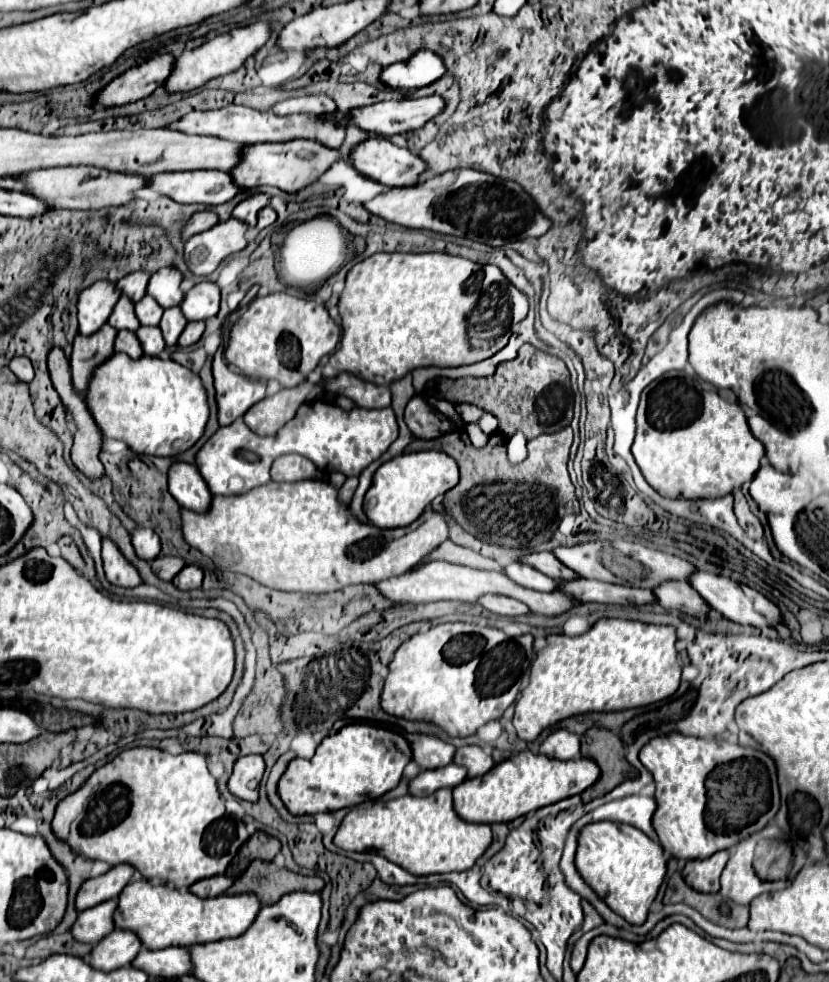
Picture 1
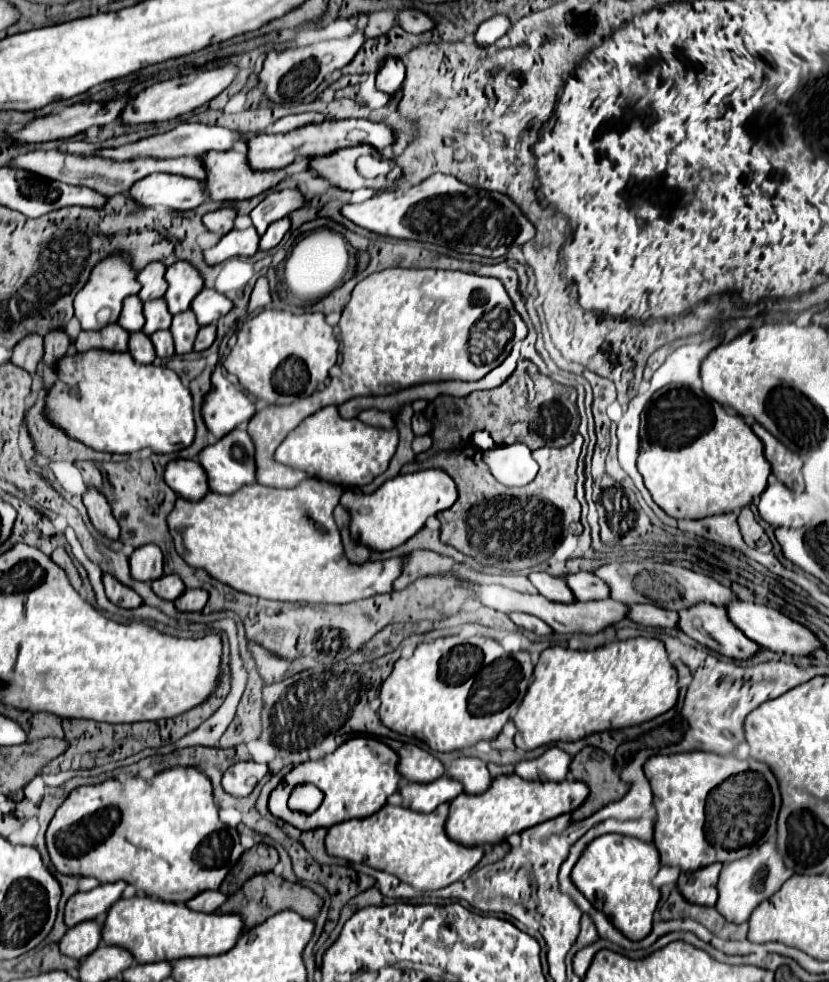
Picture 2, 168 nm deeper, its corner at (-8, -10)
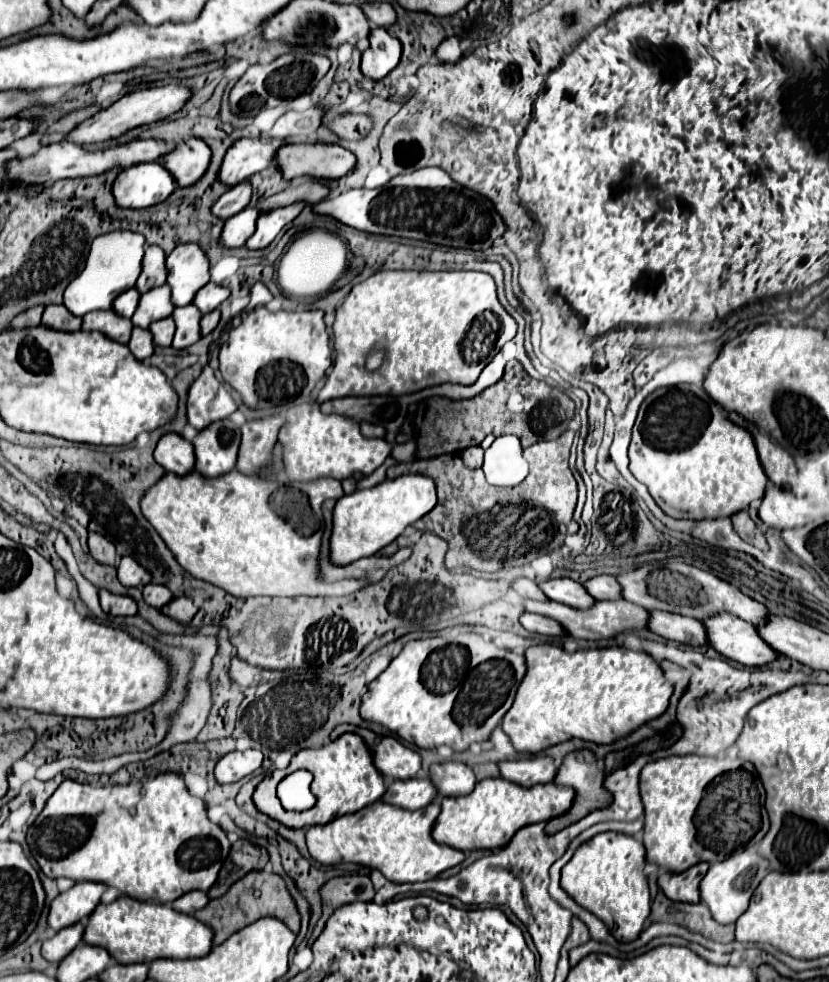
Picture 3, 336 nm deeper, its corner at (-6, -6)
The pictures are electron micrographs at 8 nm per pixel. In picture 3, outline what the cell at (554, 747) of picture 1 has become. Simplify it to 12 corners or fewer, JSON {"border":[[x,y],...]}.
{"border":[[501,761],[501,777],[523,787],[549,783],[555,761]]}

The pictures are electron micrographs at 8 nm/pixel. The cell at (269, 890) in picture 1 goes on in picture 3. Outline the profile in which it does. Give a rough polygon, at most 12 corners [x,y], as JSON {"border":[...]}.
{"border":[[251,871],[195,917],[215,945],[261,917],[299,933],[283,877]]}

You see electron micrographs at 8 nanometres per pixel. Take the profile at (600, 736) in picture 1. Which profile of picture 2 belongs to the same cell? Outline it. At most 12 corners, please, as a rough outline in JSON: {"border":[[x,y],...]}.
{"border":[[581,749],[569,767],[589,787],[589,799],[571,813],[581,821],[627,793],[613,757]]}

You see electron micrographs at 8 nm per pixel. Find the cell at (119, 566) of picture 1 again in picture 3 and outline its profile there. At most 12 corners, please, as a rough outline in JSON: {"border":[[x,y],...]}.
{"border":[[101,589],[105,613],[137,615],[137,603],[129,595],[113,595]]}

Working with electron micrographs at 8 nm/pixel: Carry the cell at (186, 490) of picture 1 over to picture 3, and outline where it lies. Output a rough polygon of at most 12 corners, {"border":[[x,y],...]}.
{"border":[[163,435],[155,461],[177,477],[195,469],[193,445],[183,437]]}

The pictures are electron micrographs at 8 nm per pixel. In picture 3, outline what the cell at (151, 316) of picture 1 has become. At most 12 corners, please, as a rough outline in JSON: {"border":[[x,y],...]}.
{"border":[[167,285],[143,293],[131,321],[147,329],[171,317]]}

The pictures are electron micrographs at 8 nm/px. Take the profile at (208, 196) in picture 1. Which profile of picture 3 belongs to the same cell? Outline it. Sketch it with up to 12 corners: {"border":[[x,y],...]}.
{"border":[[155,161],[121,171],[117,205],[145,209],[163,203],[175,177]]}

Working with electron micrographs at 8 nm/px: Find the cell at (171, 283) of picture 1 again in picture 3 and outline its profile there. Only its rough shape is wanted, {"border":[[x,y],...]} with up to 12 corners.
{"border":[[177,245],[167,257],[175,307],[189,305],[209,283],[201,247]]}

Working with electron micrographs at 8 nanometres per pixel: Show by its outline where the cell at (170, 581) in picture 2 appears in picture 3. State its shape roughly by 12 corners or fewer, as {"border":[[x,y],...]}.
{"border":[[149,583],[143,589],[145,601],[157,609],[173,599],[165,585]]}

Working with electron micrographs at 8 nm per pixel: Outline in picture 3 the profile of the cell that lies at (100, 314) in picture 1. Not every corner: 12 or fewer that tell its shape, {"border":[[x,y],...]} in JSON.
{"border":[[99,235],[65,289],[77,317],[135,287],[145,237]]}

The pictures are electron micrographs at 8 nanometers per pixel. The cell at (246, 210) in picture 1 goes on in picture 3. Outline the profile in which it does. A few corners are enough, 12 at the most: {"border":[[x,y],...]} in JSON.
{"border":[[319,181],[291,185],[259,205],[265,215],[291,203],[319,203],[329,189]]}

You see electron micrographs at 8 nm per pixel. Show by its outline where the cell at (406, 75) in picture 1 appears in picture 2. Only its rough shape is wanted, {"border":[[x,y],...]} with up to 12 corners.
{"border":[[385,57],[377,71],[377,89],[399,91],[405,69],[401,59]]}

